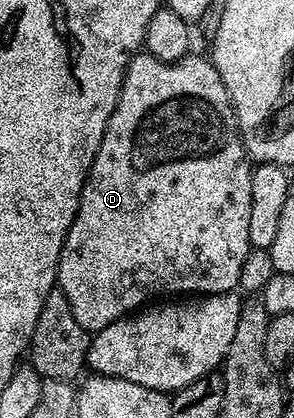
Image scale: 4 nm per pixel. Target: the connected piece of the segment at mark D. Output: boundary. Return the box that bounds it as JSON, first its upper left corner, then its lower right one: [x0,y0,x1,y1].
[56,51,253,335]

